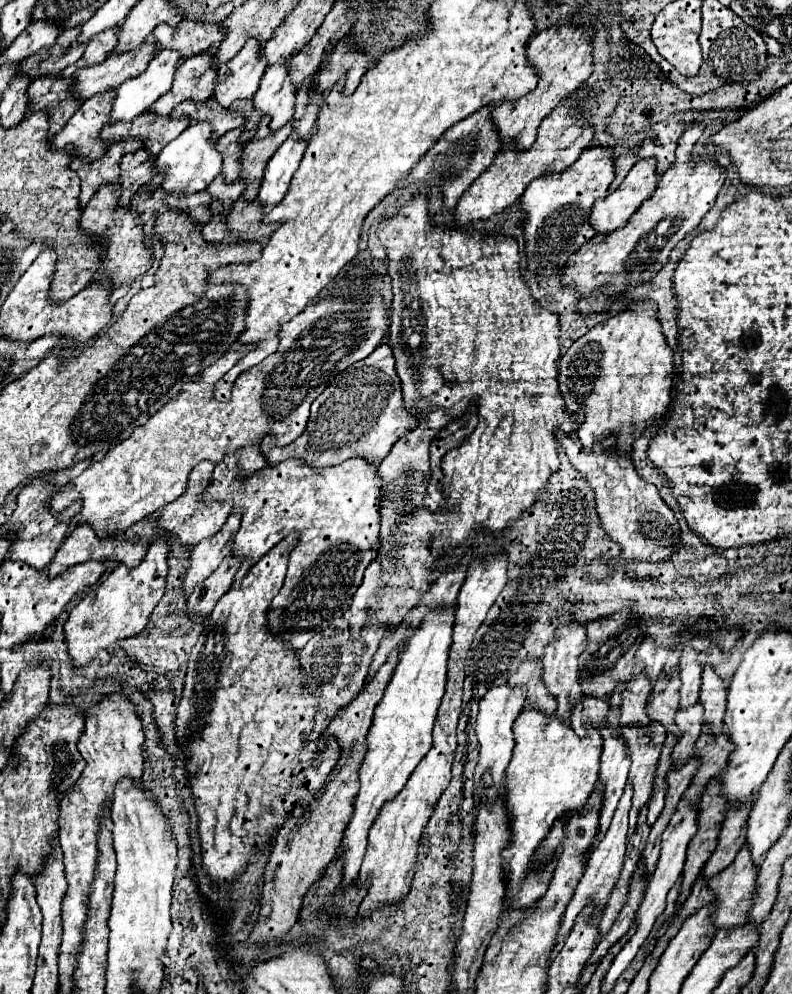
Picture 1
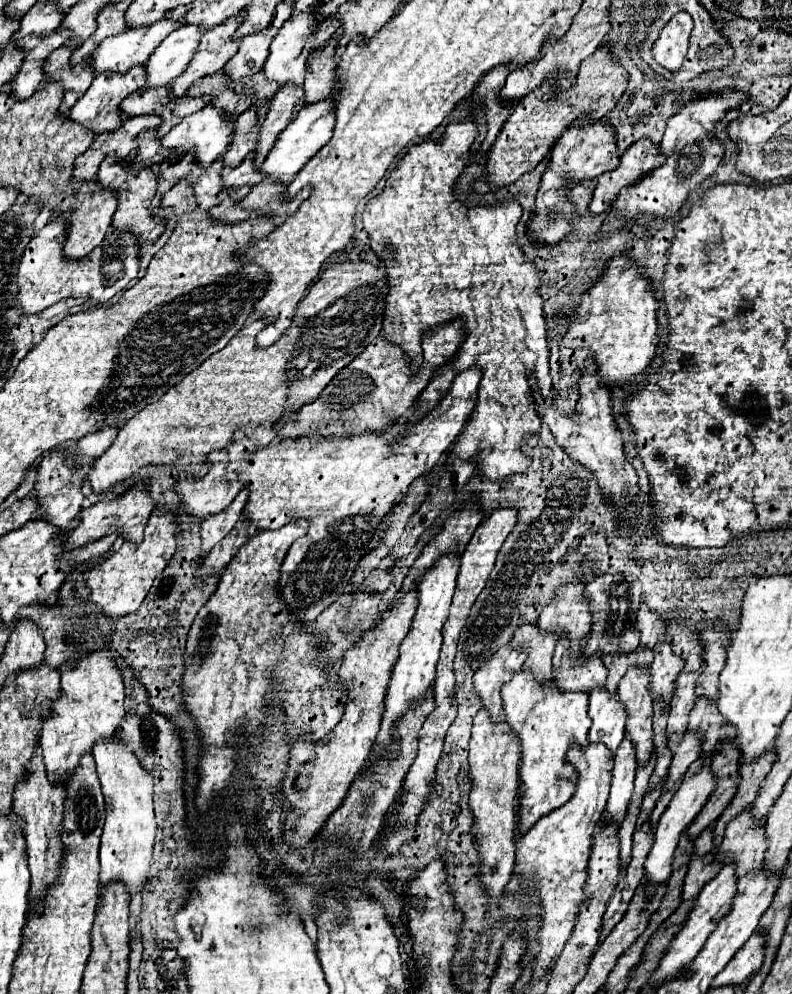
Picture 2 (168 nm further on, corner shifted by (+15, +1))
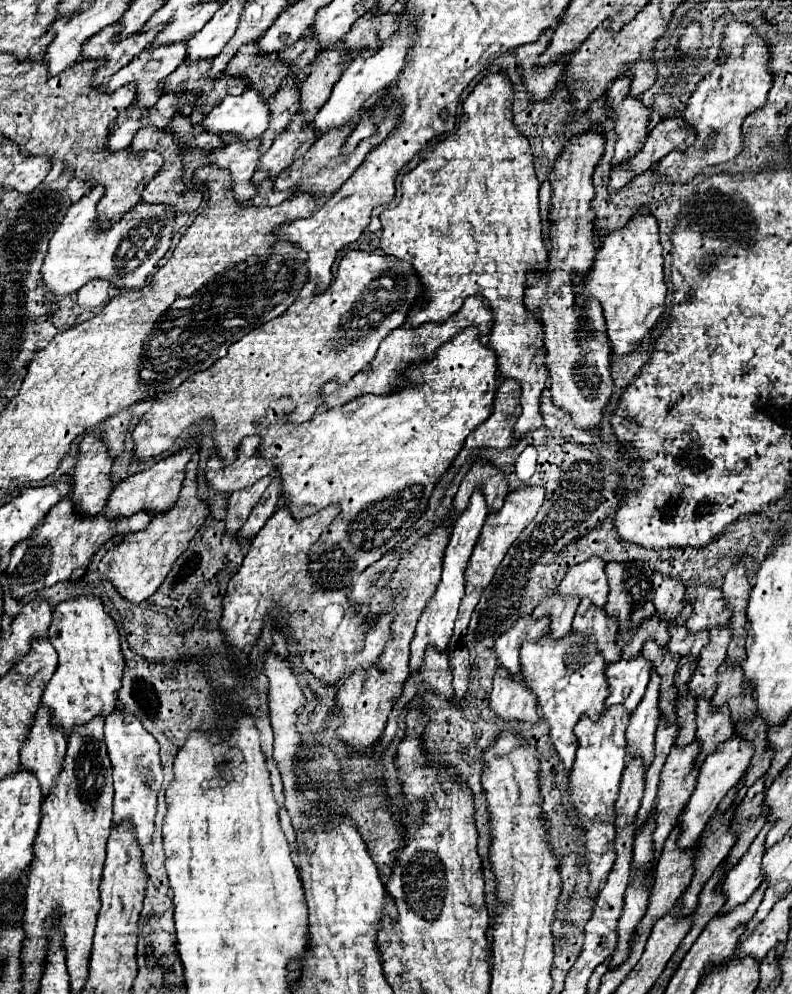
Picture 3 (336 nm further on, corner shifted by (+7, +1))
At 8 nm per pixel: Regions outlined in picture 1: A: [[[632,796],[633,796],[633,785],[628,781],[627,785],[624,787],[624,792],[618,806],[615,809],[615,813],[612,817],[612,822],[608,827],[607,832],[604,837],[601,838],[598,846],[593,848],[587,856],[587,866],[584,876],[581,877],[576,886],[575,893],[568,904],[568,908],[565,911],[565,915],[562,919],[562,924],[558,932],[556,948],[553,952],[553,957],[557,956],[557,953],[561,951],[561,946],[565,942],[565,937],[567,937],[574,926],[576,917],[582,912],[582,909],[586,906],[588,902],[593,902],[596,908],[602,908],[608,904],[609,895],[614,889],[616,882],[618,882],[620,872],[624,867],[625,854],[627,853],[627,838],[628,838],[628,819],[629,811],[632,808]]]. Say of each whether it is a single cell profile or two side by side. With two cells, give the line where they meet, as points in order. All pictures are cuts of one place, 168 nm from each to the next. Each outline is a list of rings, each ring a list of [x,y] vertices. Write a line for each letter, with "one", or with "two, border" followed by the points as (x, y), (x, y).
A: one

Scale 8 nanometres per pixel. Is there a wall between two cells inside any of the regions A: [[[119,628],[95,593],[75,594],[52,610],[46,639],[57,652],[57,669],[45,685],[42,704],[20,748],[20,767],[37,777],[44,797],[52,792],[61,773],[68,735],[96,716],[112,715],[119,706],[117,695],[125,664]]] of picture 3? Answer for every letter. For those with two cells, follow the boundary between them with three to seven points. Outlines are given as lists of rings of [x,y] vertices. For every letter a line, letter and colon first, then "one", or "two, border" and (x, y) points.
A: two, border (42, 704), (49, 708), (50, 724), (67, 735)

